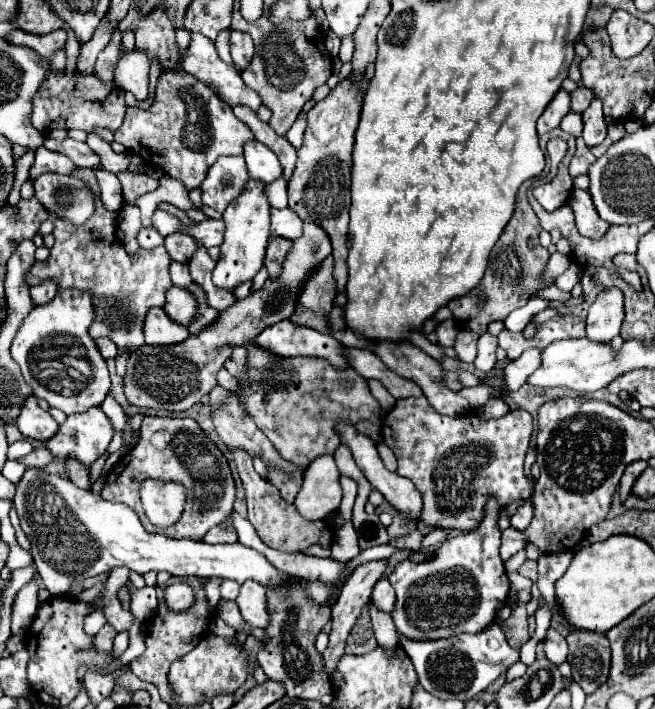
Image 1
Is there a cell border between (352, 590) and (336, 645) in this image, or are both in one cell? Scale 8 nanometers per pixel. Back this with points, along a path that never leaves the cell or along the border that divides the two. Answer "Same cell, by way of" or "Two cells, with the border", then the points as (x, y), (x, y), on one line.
Same cell, by way of (345, 619)

